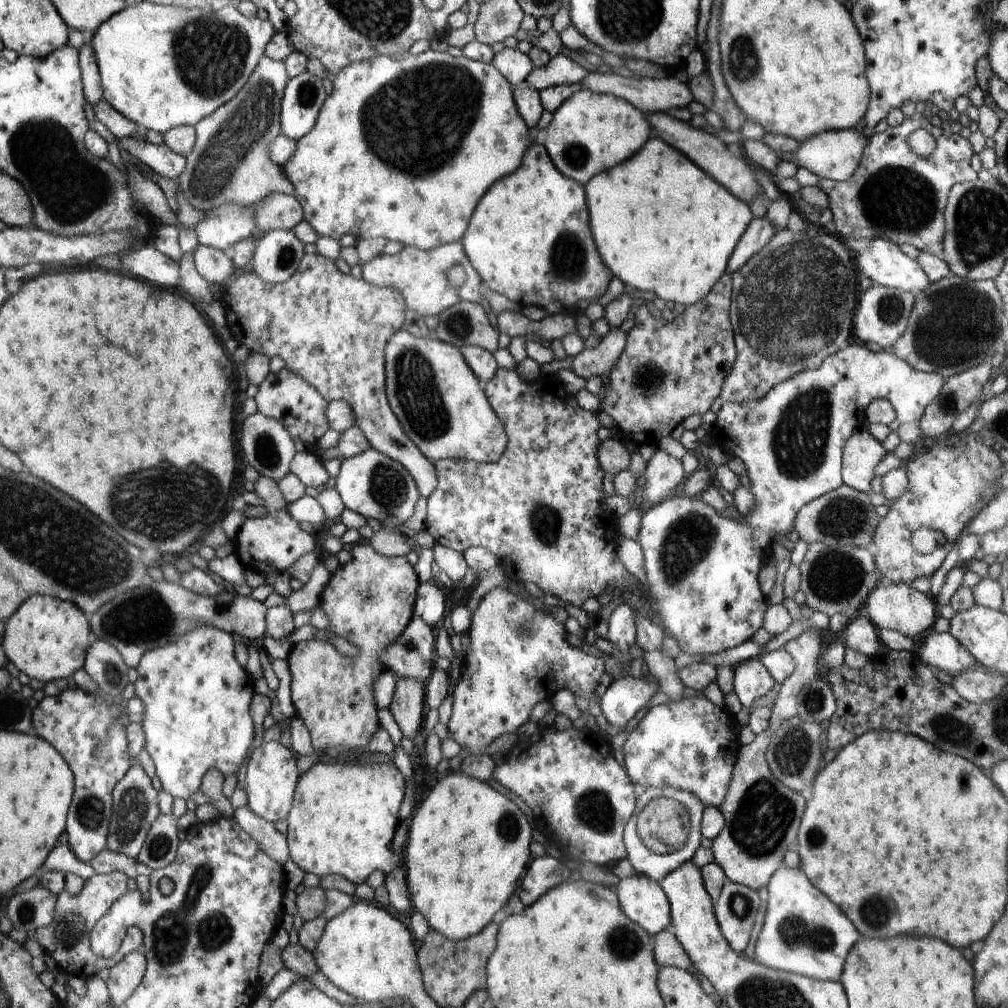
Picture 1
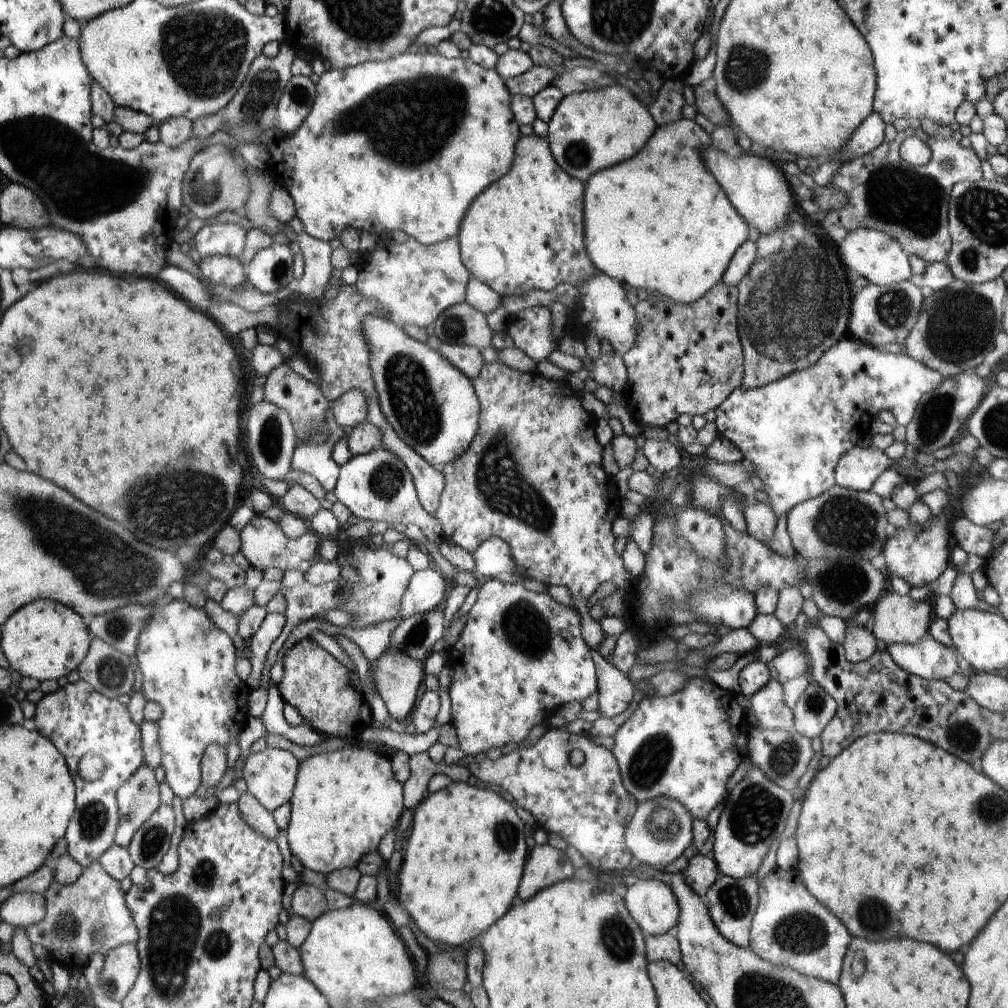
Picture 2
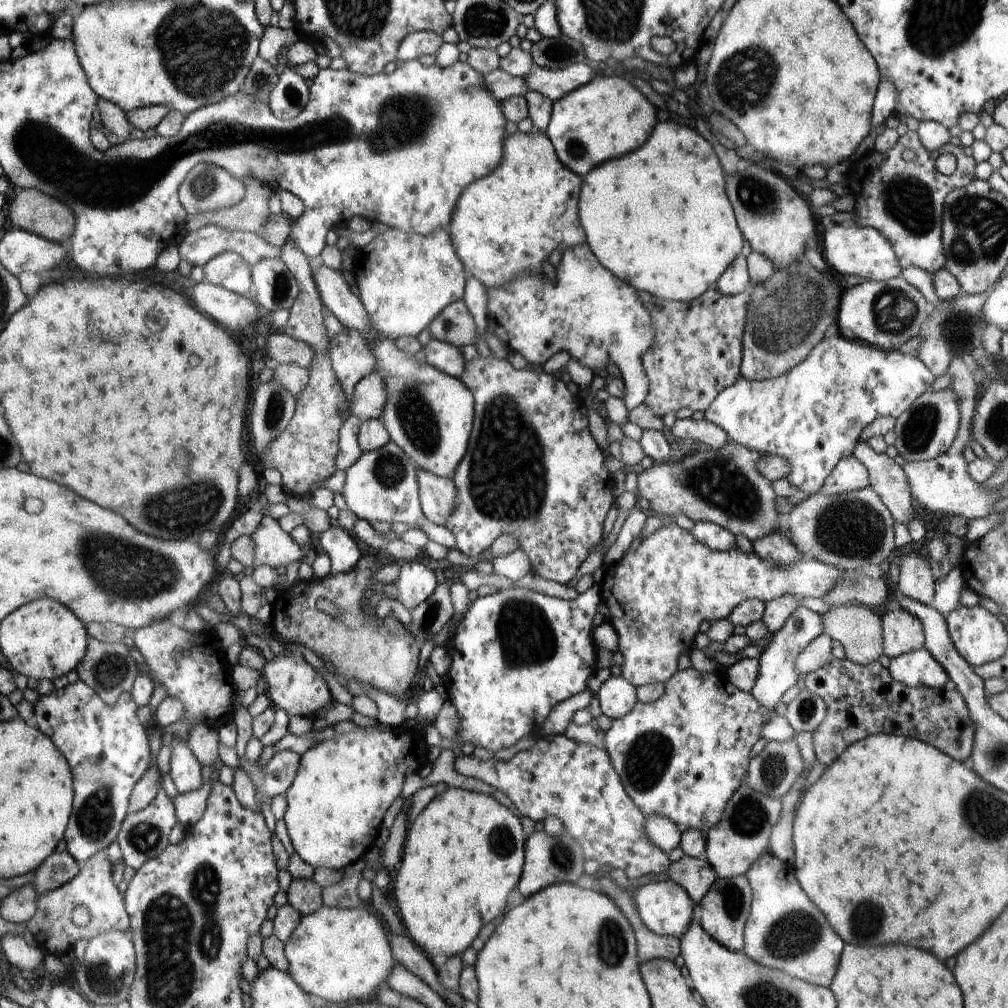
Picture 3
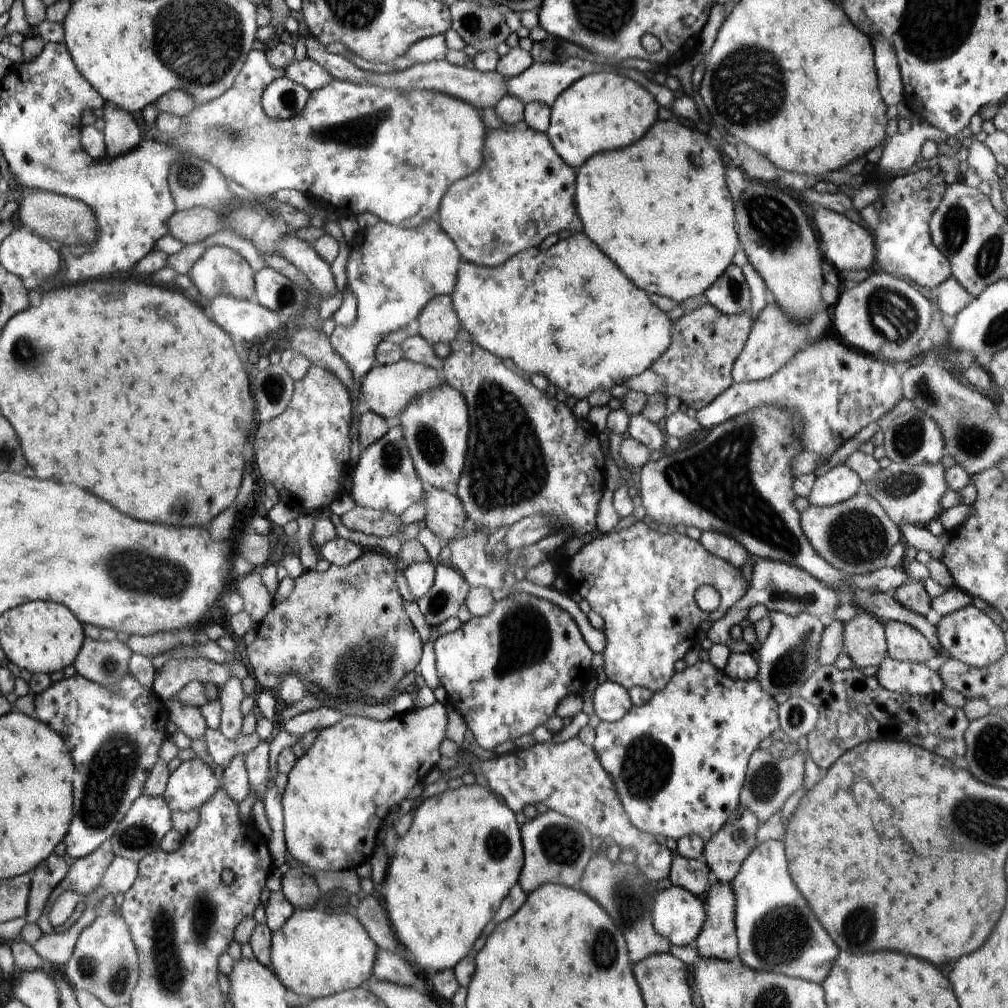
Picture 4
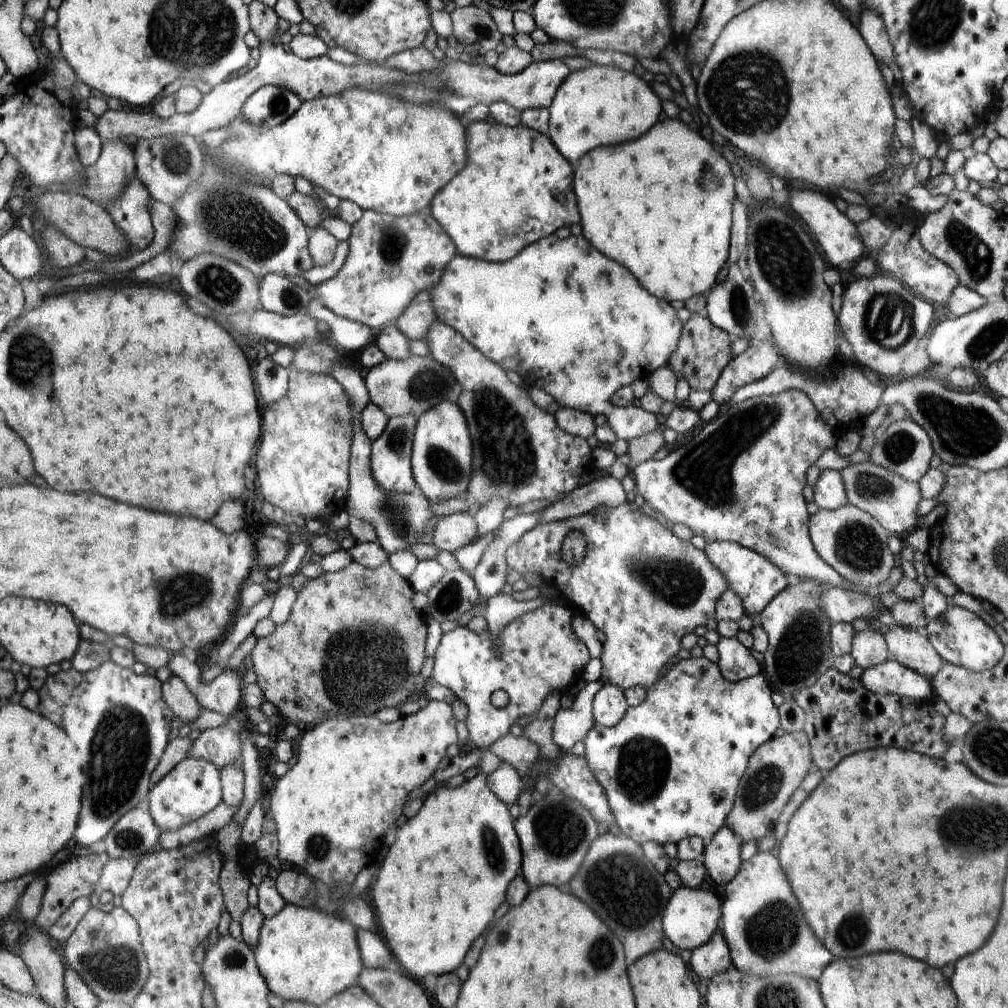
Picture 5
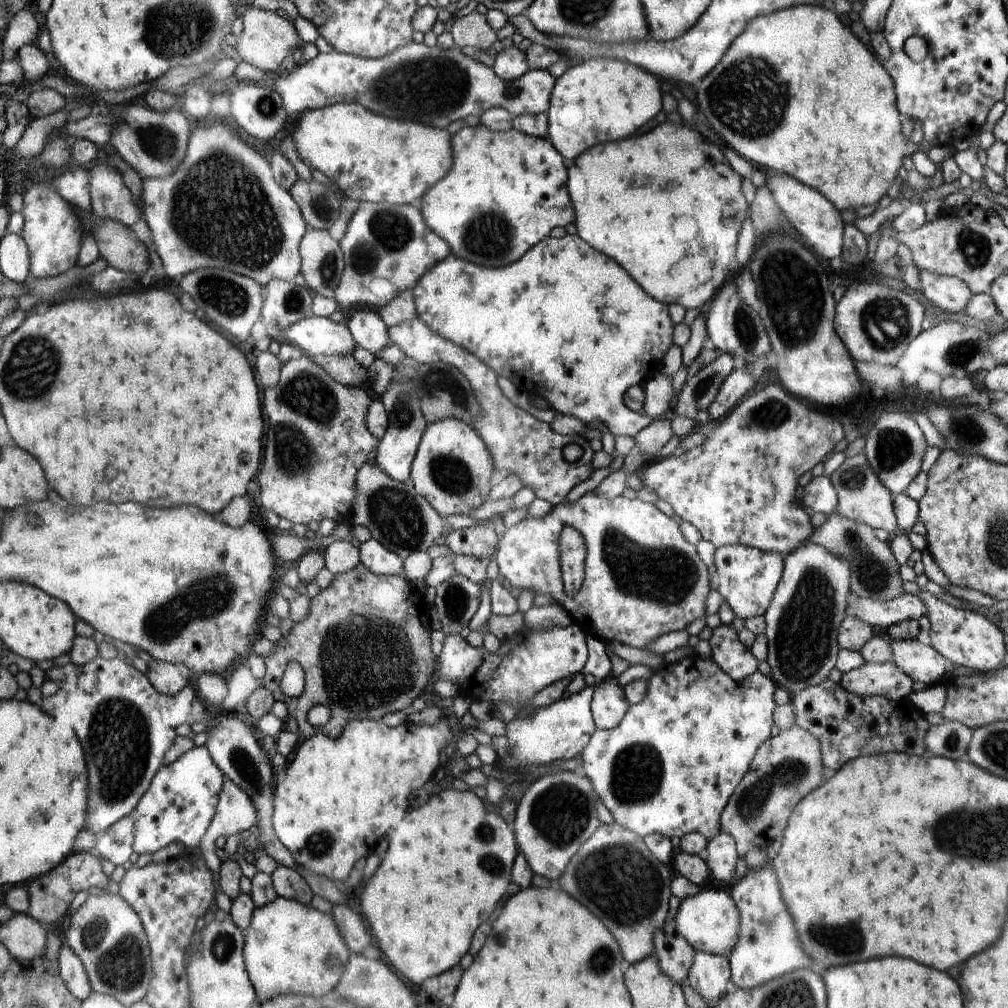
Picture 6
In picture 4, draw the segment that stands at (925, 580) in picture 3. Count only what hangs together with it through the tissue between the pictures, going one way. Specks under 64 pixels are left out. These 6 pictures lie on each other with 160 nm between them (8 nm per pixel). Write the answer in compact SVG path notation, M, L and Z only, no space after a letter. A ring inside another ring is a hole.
M912 580L899 586L894 593L893 599L904 608L910 609L920 616L932 618L934 624L940 620L940 616L934 614L934 609L931 607L931 598L924 590L922 580Z

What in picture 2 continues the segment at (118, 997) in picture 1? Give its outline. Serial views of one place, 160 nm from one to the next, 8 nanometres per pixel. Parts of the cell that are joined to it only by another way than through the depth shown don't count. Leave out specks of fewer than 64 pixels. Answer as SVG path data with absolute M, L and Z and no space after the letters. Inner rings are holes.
M135 943L121 944L104 955L101 978L107 994L122 1002L134 986L141 969L141 960Z

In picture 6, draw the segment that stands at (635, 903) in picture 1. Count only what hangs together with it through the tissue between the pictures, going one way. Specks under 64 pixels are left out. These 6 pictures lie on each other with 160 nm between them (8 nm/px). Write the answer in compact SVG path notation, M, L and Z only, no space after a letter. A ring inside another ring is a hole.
M702 887L694 897L675 901L671 914L675 920L676 930L697 952L729 958L738 940L741 916L734 899L726 891Z

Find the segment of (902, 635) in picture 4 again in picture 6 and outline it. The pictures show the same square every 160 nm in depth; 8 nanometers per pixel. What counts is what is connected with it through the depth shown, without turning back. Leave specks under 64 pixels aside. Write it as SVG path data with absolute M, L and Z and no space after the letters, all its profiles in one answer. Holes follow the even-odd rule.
M917 639L888 640L893 652L892 661L914 682L921 682L926 686L945 682L948 659L932 645L924 645Z

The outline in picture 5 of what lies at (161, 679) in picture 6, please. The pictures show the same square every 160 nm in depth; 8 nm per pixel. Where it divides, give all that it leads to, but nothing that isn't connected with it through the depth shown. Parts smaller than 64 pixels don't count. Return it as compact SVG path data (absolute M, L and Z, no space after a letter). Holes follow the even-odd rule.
M172 675L161 683L161 691L167 707L185 724L194 721L202 713L202 706L180 677Z

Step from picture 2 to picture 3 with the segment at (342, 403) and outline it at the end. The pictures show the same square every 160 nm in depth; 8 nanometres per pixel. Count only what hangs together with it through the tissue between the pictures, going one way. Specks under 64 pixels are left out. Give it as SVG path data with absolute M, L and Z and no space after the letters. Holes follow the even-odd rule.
M374 370L356 384L353 397L347 402L347 415L356 415L361 420L380 419L387 401L387 392L382 375Z

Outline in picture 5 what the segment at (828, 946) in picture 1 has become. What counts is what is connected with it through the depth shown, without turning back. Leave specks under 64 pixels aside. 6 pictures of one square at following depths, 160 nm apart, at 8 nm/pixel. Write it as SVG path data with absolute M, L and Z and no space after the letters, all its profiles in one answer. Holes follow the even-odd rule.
M775 849L758 852L750 860L742 861L738 874L726 885L724 894L720 930L727 942L731 961L741 973L755 977L800 975L815 981L820 978L824 967L834 956L824 948L806 924L800 903L792 892Z

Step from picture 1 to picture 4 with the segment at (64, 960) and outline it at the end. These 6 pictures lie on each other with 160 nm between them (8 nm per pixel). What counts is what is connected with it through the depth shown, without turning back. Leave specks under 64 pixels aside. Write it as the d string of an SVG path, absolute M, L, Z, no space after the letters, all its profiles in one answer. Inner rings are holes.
M98 847L94 852L88 854L88 856L76 859L75 862L72 862L72 864L69 865L66 876L50 893L42 914L36 922L44 935L68 930L68 928L82 916L82 913L86 908L84 901L80 901L75 906L75 911L72 913L72 916L60 926L52 926L52 924L50 924L48 913L50 912L53 902L56 902L56 899L63 892L74 891L78 894L83 894L84 896L89 895L89 892L92 892L98 884L100 884L108 865L112 862L114 857L114 853L106 852L101 847Z

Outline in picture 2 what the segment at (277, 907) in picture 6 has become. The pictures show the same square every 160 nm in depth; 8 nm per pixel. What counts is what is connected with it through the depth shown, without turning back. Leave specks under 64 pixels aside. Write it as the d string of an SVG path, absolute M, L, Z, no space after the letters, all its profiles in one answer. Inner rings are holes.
M355 900L346 908L324 912L311 923L309 933L298 949L303 966L302 975L331 1002L340 1004L340 1001L385 999L408 993L415 986L414 965L404 948L406 945L390 918L377 905Z

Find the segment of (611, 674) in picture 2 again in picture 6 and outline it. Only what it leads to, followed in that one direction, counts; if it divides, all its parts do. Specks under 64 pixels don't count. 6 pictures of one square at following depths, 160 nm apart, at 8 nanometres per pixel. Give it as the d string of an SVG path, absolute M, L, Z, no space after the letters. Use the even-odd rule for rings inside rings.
M608 675L594 689L591 713L598 729L613 729L626 716L631 705L616 675Z

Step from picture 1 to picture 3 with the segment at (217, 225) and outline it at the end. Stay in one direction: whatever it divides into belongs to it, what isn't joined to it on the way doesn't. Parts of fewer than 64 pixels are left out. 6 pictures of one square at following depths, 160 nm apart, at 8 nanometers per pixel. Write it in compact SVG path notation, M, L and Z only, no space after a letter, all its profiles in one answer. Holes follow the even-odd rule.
M208 225L198 229L197 231L188 233L187 236L182 238L178 243L177 249L180 260L186 260L186 262L190 262L192 266L198 266L198 268L203 268L211 258L214 258L226 251L236 252L236 254L239 254L251 267L257 265L258 262L264 259L281 260L280 248L276 245L270 244L268 241L265 241L257 233L227 231L226 229L221 229L214 225Z

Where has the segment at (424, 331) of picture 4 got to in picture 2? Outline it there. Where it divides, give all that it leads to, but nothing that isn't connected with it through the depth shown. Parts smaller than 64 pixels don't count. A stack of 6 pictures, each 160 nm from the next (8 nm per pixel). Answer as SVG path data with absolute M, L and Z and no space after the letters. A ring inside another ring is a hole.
M466 301L442 311L433 322L435 335L451 345L470 345L479 351L492 347L494 333L485 315Z

